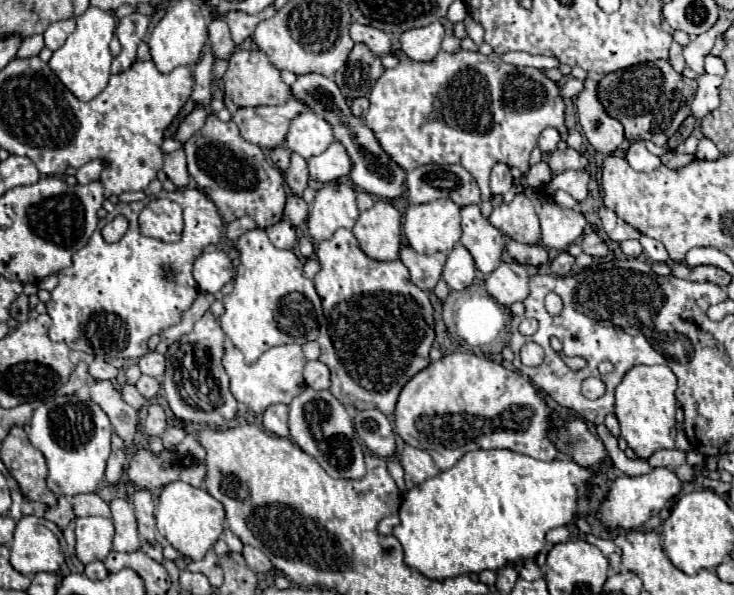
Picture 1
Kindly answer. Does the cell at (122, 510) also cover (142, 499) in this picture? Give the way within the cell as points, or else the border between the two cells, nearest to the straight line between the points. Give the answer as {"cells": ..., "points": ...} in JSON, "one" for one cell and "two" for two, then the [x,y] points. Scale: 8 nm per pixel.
{"cells":"two","points":[[129,498],[129,501],[130,503],[132,503],[135,511],[136,521],[138,524],[138,533],[140,534],[140,539],[143,542]]}

